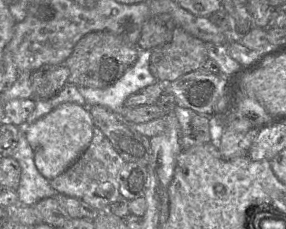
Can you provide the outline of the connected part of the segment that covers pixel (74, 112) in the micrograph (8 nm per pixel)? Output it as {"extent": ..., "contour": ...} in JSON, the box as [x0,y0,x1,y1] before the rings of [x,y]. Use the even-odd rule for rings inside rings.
{"extent":[24,102,94,181],"contour":[[[65,102],[24,128],[38,172],[49,181],[65,172],[89,147],[94,124],[88,106]]]}

